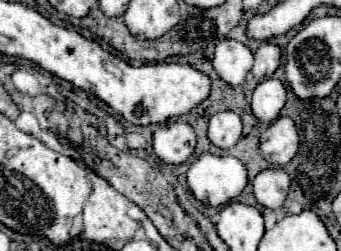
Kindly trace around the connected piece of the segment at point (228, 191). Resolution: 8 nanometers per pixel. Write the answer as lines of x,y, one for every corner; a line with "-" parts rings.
202,153
190,165
186,181
198,201
218,207
242,193
248,183
248,171
244,163
232,155

